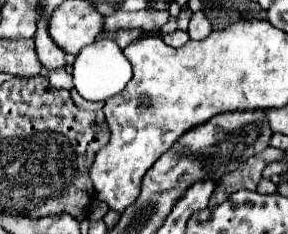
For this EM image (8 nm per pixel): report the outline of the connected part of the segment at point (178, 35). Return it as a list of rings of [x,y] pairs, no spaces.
[[[176,30],[176,32],[172,32],[172,34],[166,34],[166,36],[164,36],[164,42],[166,42],[168,46],[180,48],[180,46],[184,46],[184,44],[188,42],[188,34],[182,32],[182,30]]]

